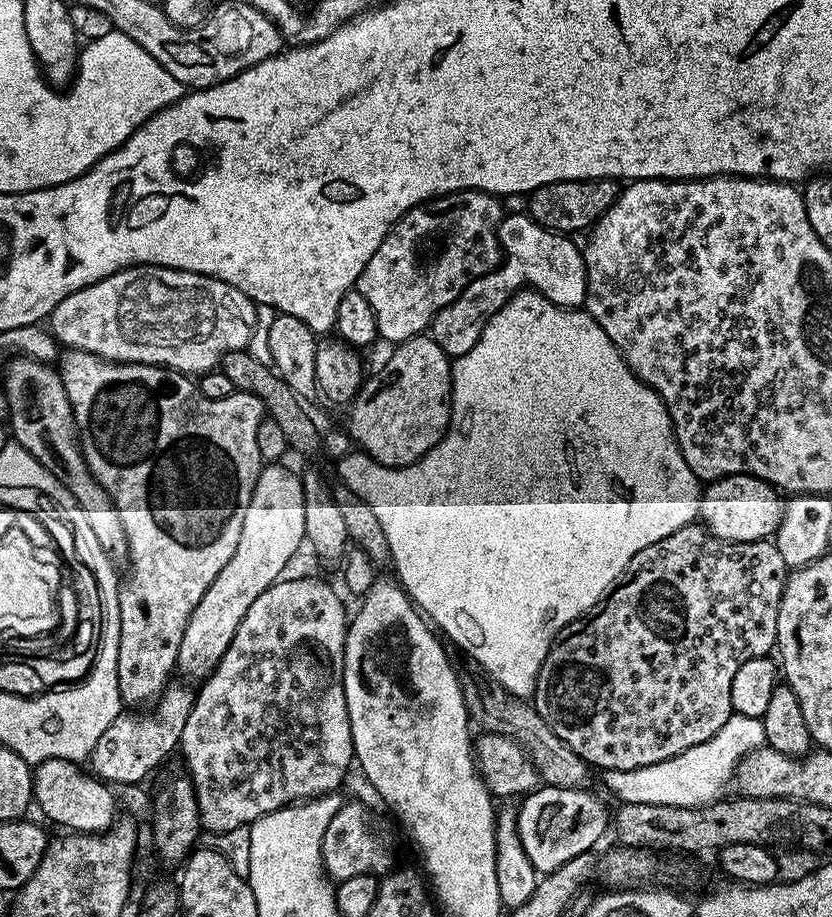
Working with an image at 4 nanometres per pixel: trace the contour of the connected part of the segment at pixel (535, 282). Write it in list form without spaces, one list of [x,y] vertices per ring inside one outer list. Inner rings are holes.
[[[516,212],[505,215],[500,221],[500,243],[506,252],[506,259],[501,263],[500,267],[493,272],[485,272],[483,276],[479,276],[474,282],[470,282],[470,286],[466,286],[466,290],[462,290],[462,294],[458,294],[458,298],[454,298],[454,302],[450,302],[450,306],[446,306],[442,310],[438,310],[438,314],[433,318],[430,325],[430,335],[434,342],[438,342],[438,346],[442,346],[442,350],[449,358],[455,358],[466,354],[478,342],[478,338],[482,334],[482,330],[490,322],[490,318],[494,314],[498,314],[498,310],[502,310],[506,306],[506,302],[511,300],[517,292],[528,289],[533,292],[540,292],[551,304],[557,304],[559,308],[576,310],[583,305],[586,298],[586,266],[584,265],[584,254],[581,245],[575,244],[573,237],[568,234],[552,232],[549,228],[540,225],[539,219],[523,216],[522,213]]]

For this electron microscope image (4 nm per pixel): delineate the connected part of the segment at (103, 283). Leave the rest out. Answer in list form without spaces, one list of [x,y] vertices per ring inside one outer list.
[[[142,264],[123,268],[62,298],[52,311],[50,331],[65,349],[89,352],[103,360],[118,364],[156,364],[185,374],[203,374],[213,371],[226,354],[247,349],[255,330],[256,307],[242,290],[213,276]]]

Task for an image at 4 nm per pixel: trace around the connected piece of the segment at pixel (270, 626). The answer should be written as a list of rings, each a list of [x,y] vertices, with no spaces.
[[[288,580],[276,581],[246,610],[246,618],[238,626],[226,654],[218,662],[218,666],[209,674],[207,680],[199,685],[190,710],[190,718],[186,718],[186,726],[182,730],[182,738],[178,749],[184,755],[186,775],[194,786],[194,794],[198,802],[198,814],[203,831],[236,832],[247,829],[255,820],[266,814],[276,812],[280,808],[306,800],[314,800],[318,796],[327,796],[337,791],[336,787],[344,780],[348,767],[353,767],[352,735],[350,734],[350,718],[346,710],[346,690],[344,689],[344,651],[346,650],[346,634],[348,633],[349,609],[344,609],[340,596],[328,584],[320,580]]]

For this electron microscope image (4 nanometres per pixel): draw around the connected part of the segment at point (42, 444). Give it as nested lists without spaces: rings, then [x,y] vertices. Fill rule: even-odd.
[[[23,354],[9,359],[4,372],[4,388],[2,394],[8,399],[7,423],[12,423],[10,436],[15,443],[22,445],[78,502],[82,514],[86,514],[86,522],[90,525],[90,536],[98,538],[98,546],[117,566],[128,564],[128,539],[126,526],[122,526],[122,518],[118,518],[118,510],[106,490],[92,477],[88,464],[80,449],[76,434],[76,419],[70,406],[70,398],[66,394],[66,386],[62,382],[59,371],[51,363],[42,360],[31,360]]]

